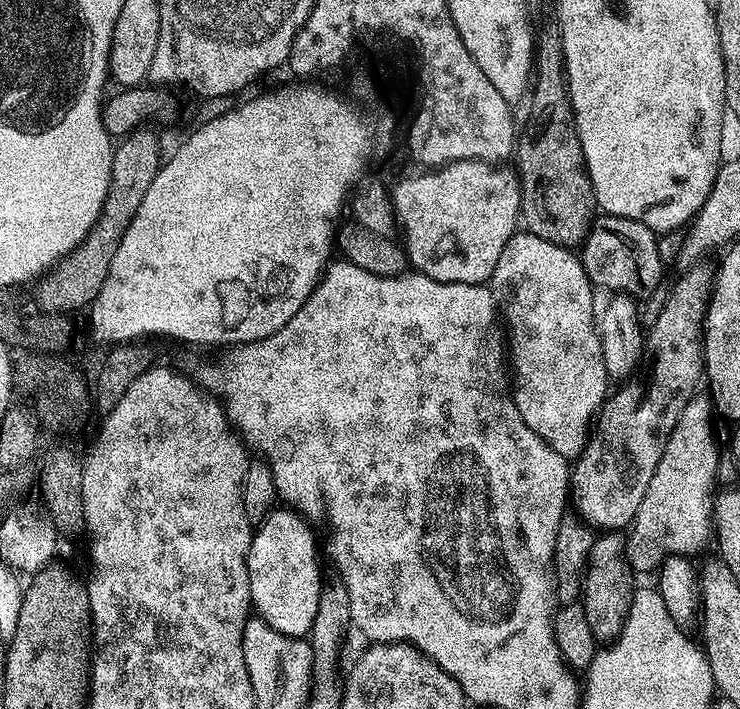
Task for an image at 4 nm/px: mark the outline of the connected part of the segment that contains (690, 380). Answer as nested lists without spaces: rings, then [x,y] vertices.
[[[697,262],[691,265],[684,272],[685,276],[673,286],[668,292],[668,297],[664,300],[664,305],[660,308],[660,313],[656,316],[656,321],[652,325],[647,325],[646,335],[644,337],[644,353],[640,356],[640,363],[633,375],[627,377],[619,385],[620,388],[611,393],[605,399],[603,406],[594,421],[594,427],[591,429],[588,437],[588,444],[584,447],[583,452],[575,457],[574,463],[570,468],[570,504],[583,523],[591,526],[596,530],[624,530],[631,525],[634,514],[638,514],[638,506],[642,506],[642,497],[645,496],[646,490],[650,487],[650,478],[654,478],[654,470],[658,470],[658,462],[662,462],[662,450],[666,450],[666,442],[670,442],[670,434],[674,430],[674,426],[678,426],[678,418],[682,418],[682,410],[686,410],[688,403],[692,401],[693,396],[697,395],[699,386],[705,379],[704,370],[704,319],[708,313],[708,299],[712,297],[712,286],[714,283],[713,265],[706,264],[708,262]]]

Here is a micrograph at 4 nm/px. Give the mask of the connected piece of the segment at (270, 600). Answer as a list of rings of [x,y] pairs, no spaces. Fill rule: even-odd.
[[[280,507],[259,521],[248,551],[252,608],[274,630],[304,638],[311,633],[314,614],[318,614],[322,564],[316,561],[316,536],[308,525],[311,523],[299,511]]]

